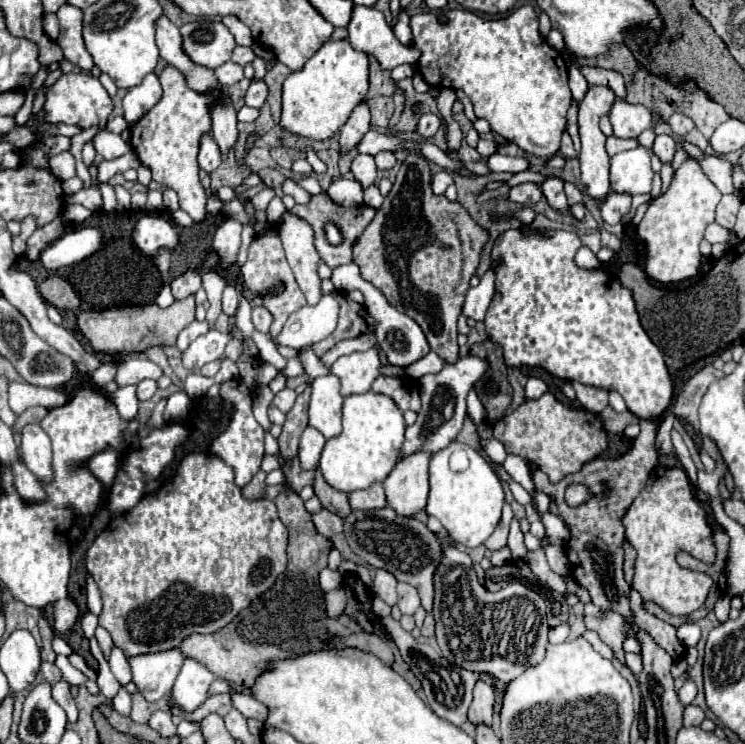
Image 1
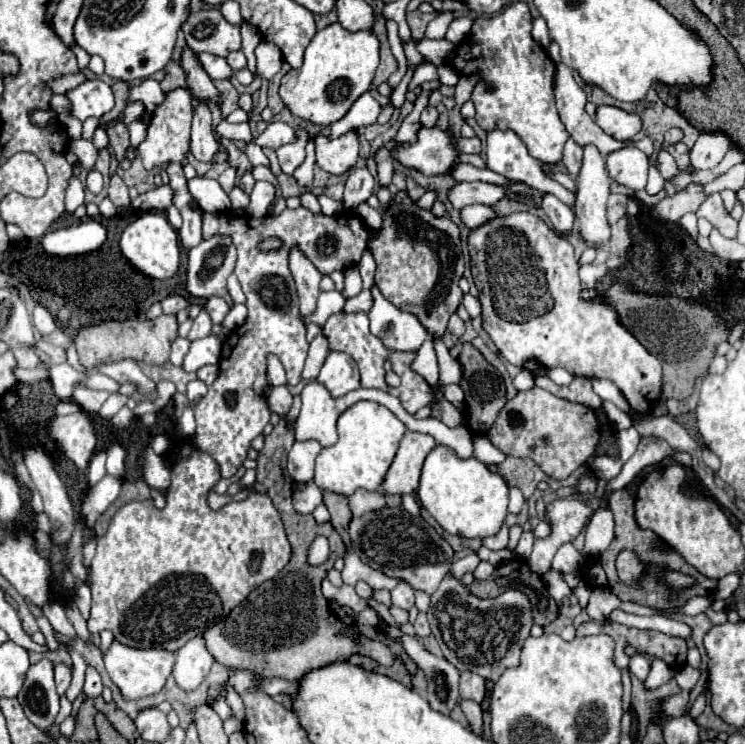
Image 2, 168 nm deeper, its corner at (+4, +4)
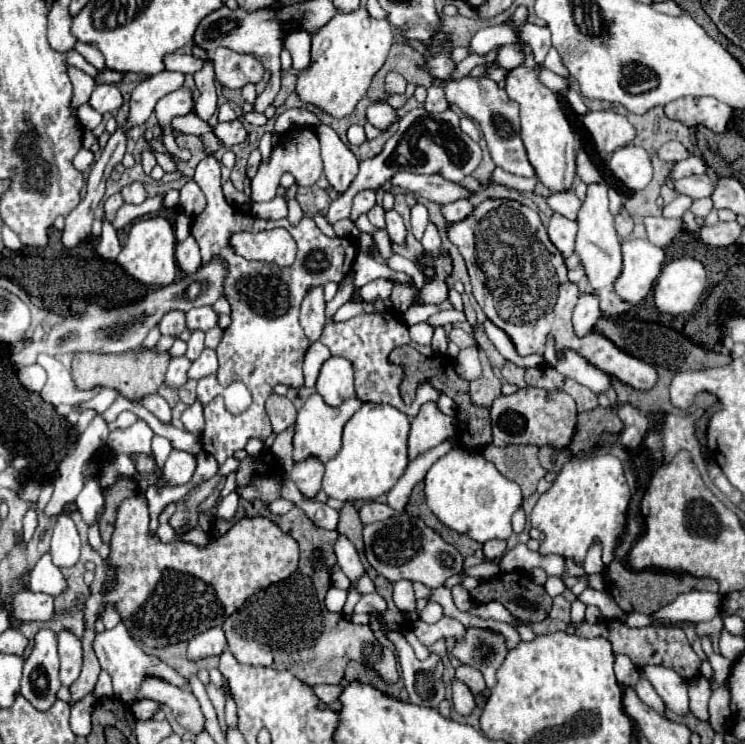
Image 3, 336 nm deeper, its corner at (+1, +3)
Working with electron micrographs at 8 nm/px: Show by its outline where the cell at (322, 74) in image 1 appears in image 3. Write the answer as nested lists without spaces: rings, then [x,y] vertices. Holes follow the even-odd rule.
[[[361,7],[357,13],[337,13],[313,33],[311,65],[297,77],[297,95],[331,117],[347,117],[365,97],[373,75],[383,67],[393,45],[393,27],[387,19],[373,19]]]

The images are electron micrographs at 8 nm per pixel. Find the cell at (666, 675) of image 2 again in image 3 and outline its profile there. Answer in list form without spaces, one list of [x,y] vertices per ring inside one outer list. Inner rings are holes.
[[[635,685],[635,691],[637,691],[637,695],[639,695],[639,699],[645,703],[645,705],[649,705],[649,707],[653,707],[653,709],[657,709],[657,713],[661,713],[663,715],[663,709],[665,709],[665,703],[661,701],[661,697],[657,695],[657,691],[655,691],[655,687],[653,685]]]

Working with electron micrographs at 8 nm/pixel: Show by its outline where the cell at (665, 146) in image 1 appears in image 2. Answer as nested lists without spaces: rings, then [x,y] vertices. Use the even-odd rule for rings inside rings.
[[[660,150],[656,160],[658,160],[658,170],[660,170],[660,174],[662,174],[664,180],[672,180],[672,178],[676,178],[680,174],[674,158],[666,150]]]

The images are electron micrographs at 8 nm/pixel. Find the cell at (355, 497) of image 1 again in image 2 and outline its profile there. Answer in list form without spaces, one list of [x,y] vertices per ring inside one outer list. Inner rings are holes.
[[[356,490],[350,498],[350,510],[354,516],[364,516],[366,512],[374,512],[386,506],[384,496],[378,492],[366,492],[366,490]]]

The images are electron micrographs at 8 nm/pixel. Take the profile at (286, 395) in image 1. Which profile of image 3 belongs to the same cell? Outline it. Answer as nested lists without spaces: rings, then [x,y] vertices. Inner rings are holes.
[[[271,393],[269,399],[267,399],[267,415],[269,415],[269,419],[271,419],[273,431],[275,431],[275,433],[281,433],[281,431],[285,431],[291,423],[295,423],[297,409],[295,409],[295,405],[291,403],[291,399],[287,399],[285,395]]]

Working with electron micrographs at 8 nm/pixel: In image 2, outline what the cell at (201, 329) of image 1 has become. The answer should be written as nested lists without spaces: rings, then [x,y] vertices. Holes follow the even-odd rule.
[[[176,338],[174,344],[172,344],[172,354],[170,354],[170,364],[174,366],[182,366],[182,360],[188,352],[188,346],[190,346],[190,340],[188,338]]]

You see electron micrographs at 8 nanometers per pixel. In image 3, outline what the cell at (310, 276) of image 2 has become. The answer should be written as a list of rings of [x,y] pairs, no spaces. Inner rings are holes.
[[[311,287],[301,303],[301,327],[309,341],[317,341],[325,327],[325,299],[323,287]]]

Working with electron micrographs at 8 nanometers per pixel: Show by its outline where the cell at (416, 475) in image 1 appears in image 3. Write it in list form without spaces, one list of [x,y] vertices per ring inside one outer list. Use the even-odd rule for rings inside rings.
[[[435,403],[423,405],[419,415],[411,421],[409,461],[413,461],[421,453],[437,447],[451,435],[455,435],[455,417],[443,415]]]

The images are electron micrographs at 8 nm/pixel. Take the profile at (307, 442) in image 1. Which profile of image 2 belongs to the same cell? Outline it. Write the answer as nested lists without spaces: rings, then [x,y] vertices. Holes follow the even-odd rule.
[[[314,440],[296,442],[288,452],[288,472],[296,482],[310,482],[314,478],[314,460],[322,446]]]

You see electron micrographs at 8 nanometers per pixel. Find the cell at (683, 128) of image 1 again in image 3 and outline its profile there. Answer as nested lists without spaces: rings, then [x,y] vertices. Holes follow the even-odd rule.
[[[669,141],[669,143],[665,143],[665,145],[657,151],[657,155],[659,155],[663,161],[667,161],[667,163],[677,163],[677,161],[685,159],[689,153],[687,153],[687,149],[685,149],[679,141]]]

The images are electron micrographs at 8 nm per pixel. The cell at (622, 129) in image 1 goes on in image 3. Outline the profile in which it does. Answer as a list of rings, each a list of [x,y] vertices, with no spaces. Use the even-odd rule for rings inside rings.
[[[593,111],[583,117],[583,125],[591,133],[599,153],[613,153],[619,147],[625,147],[635,137],[635,127],[625,115],[615,111]]]

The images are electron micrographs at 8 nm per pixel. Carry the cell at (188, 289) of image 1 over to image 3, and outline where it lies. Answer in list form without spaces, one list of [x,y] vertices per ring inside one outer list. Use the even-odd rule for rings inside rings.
[[[169,311],[163,315],[161,323],[159,323],[161,335],[175,335],[179,337],[179,333],[185,329],[185,313],[183,311]]]

